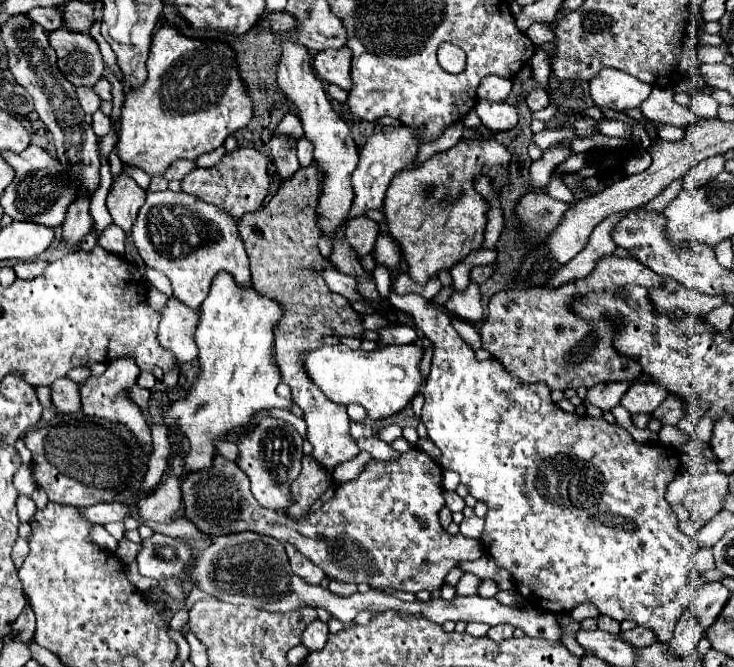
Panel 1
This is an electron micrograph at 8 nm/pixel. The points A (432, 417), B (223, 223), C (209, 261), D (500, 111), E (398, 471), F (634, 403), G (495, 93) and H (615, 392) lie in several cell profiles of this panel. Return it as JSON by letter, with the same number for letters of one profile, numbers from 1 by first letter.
{"A":1,"B":2,"C":2,"D":3,"E":4,"F":5,"G":6,"H":7}

